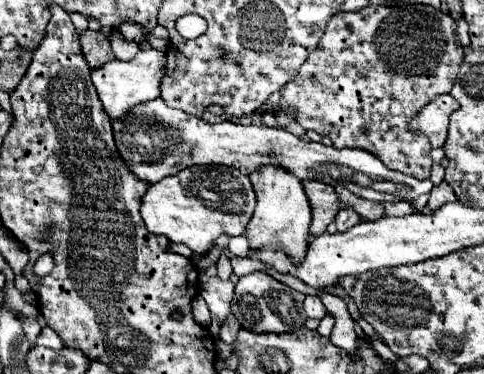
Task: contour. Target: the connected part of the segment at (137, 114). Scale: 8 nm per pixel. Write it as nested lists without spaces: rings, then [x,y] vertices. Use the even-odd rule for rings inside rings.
[[[161,98],[147,100],[147,104],[139,104],[127,120],[113,120],[115,144],[129,164],[131,172],[147,182],[159,182],[165,176],[175,176],[183,168],[199,166],[199,164],[223,164],[241,170],[245,176],[267,166],[279,164],[287,168],[287,172],[295,174],[299,180],[319,180],[331,186],[345,186],[355,196],[373,202],[411,202],[421,194],[431,192],[431,180],[417,180],[413,176],[389,170],[383,162],[371,156],[365,150],[337,150],[333,146],[323,146],[319,142],[307,142],[283,128],[267,128],[267,126],[241,126],[233,122],[207,124],[205,120],[191,116],[183,110],[169,108]],[[381,182],[393,182],[395,192],[379,190]]]

